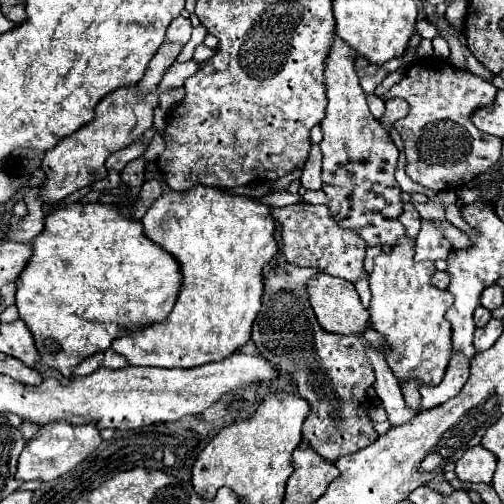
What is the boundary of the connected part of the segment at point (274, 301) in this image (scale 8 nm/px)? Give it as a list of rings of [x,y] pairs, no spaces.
[[[283,264],[275,266],[265,274],[265,290],[263,290],[263,304],[253,322],[253,336],[257,350],[261,356],[277,364],[279,368],[287,370],[293,380],[297,382],[297,390],[301,398],[305,398],[311,406],[309,416],[303,422],[303,440],[325,460],[335,462],[339,456],[353,454],[363,450],[365,446],[373,444],[379,434],[373,430],[373,420],[369,418],[369,398],[367,388],[373,384],[373,366],[369,366],[369,358],[365,354],[365,338],[363,336],[339,336],[325,332],[313,314],[307,294],[307,280],[317,274],[317,270],[309,270],[303,266]]]

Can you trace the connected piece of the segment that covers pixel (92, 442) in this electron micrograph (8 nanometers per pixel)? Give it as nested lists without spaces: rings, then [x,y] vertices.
[[[51,422],[45,424],[31,442],[25,444],[21,456],[19,456],[19,466],[17,466],[17,480],[55,480],[69,470],[73,470],[79,462],[83,462],[97,446],[101,444],[101,436],[95,424],[83,424],[83,426],[73,426],[69,422]]]

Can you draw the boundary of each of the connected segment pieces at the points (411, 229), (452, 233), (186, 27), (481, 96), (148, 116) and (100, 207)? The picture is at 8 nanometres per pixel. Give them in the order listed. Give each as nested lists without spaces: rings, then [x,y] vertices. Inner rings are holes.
[[[411,202],[403,204],[403,212],[401,212],[399,222],[405,226],[407,236],[411,236],[411,238],[415,238],[415,236],[417,236],[419,226],[421,226],[421,216],[419,216],[419,212],[415,210],[415,206],[413,206]]]
[[[435,222],[435,224],[439,224],[441,228],[443,228],[443,234],[445,234],[445,238],[453,244],[453,248],[457,248],[457,250],[467,250],[467,246],[471,244],[471,240],[463,234],[463,232],[459,232],[453,224],[449,224],[449,222]]]
[[[177,16],[169,28],[167,28],[167,40],[169,42],[181,42],[181,44],[187,44],[191,38],[191,22],[189,18],[183,18],[183,16]]]
[[[413,62],[403,80],[383,94],[383,98],[405,98],[409,102],[409,114],[393,126],[403,138],[407,154],[405,172],[413,182],[437,192],[455,190],[501,160],[501,140],[481,132],[469,120],[471,112],[495,100],[495,92],[497,88],[485,78],[457,70],[449,62],[441,62],[439,66]]]
[[[195,60],[185,62],[185,64],[175,62],[173,66],[169,66],[169,68],[165,70],[165,74],[163,74],[159,86],[155,88],[155,92],[149,92],[149,94],[141,92],[137,86],[127,86],[127,88],[119,88],[119,90],[109,92],[109,94],[97,104],[97,108],[95,108],[95,114],[97,114],[97,116],[95,116],[93,122],[85,124],[81,130],[77,130],[77,132],[73,132],[71,136],[63,138],[55,148],[51,148],[51,150],[45,154],[41,168],[43,168],[45,174],[47,174],[47,182],[41,186],[41,200],[43,200],[43,202],[59,202],[59,200],[67,198],[69,194],[73,194],[73,192],[77,192],[77,190],[81,190],[81,188],[85,188],[85,186],[89,186],[89,184],[93,184],[93,182],[97,182],[97,180],[103,180],[103,178],[107,176],[105,160],[107,160],[113,152],[117,152],[117,150],[121,150],[121,148],[133,144],[147,128],[151,128],[151,124],[153,124],[153,110],[155,110],[157,104],[159,104],[161,92],[183,86],[183,82],[185,82],[191,74],[195,74],[195,72],[199,70],[199,66],[201,66],[201,64],[197,64]]]
[[[69,204],[69,206],[59,206],[59,208],[53,208],[47,216],[45,216],[45,230],[35,238],[31,240],[31,248],[33,248],[33,256],[31,260],[27,262],[25,270],[19,274],[17,278],[17,292],[15,292],[15,306],[19,310],[19,318],[27,324],[27,328],[31,330],[33,338],[35,338],[35,346],[37,346],[37,352],[39,352],[39,362],[43,366],[49,366],[49,368],[55,368],[59,370],[65,378],[69,378],[73,374],[73,368],[97,354],[97,352],[105,352],[111,342],[119,336],[125,336],[125,334],[131,334],[139,328],[145,328],[145,326],[153,326],[153,324],[159,324],[163,322],[169,312],[173,310],[175,306],[175,300],[177,300],[177,292],[181,288],[181,274],[179,274],[179,264],[163,250],[159,248],[157,244],[153,244],[145,234],[143,234],[143,226],[141,222],[135,222],[135,220],[129,220],[125,214],[121,214],[119,208],[111,206],[111,204]]]

